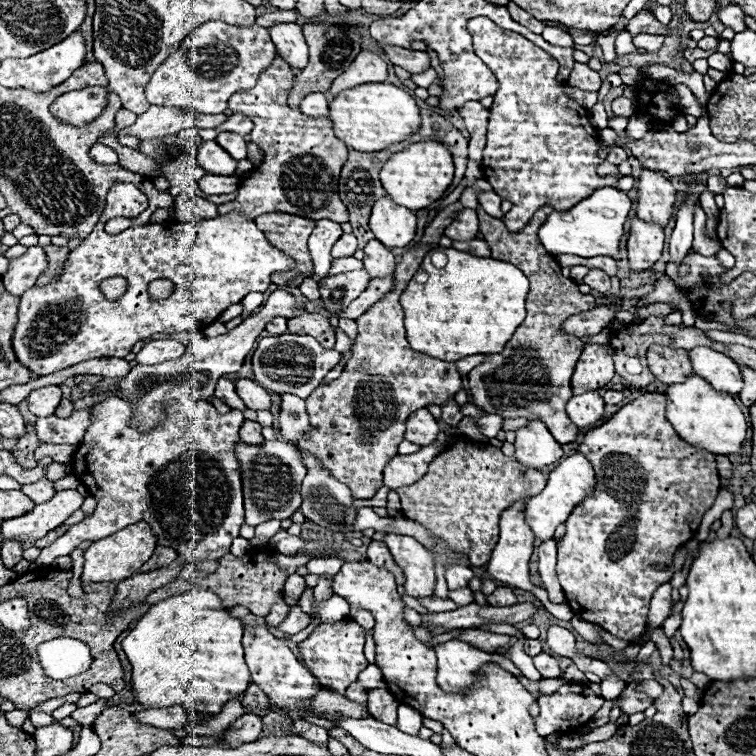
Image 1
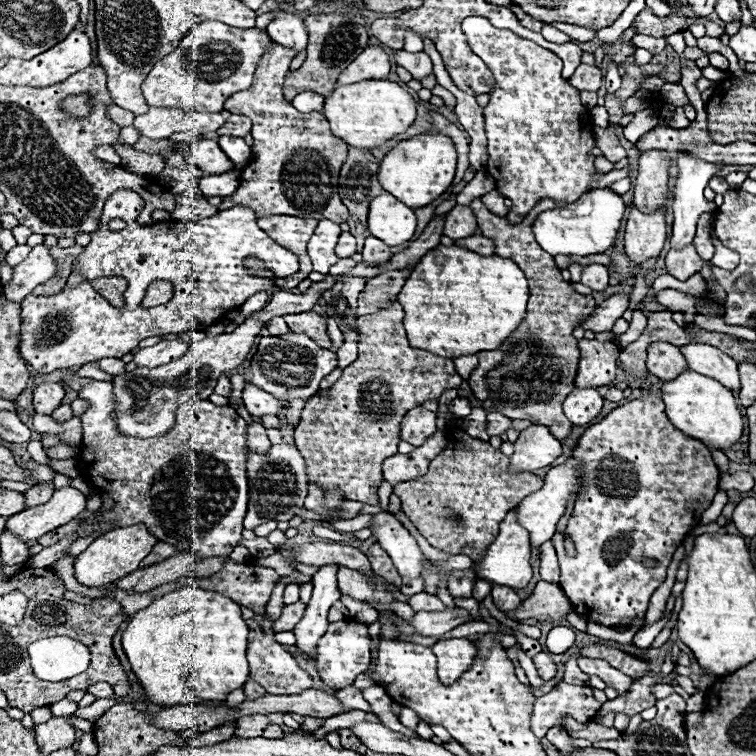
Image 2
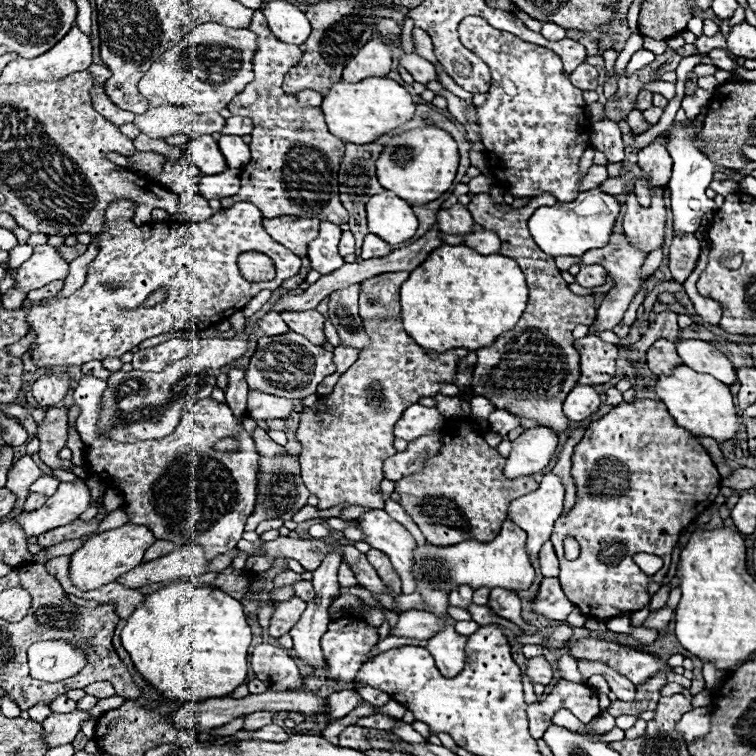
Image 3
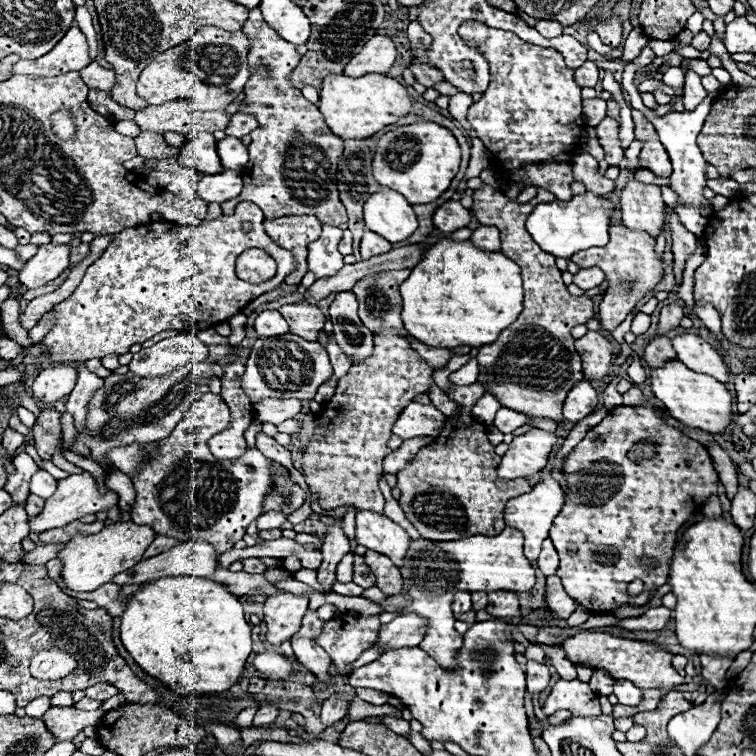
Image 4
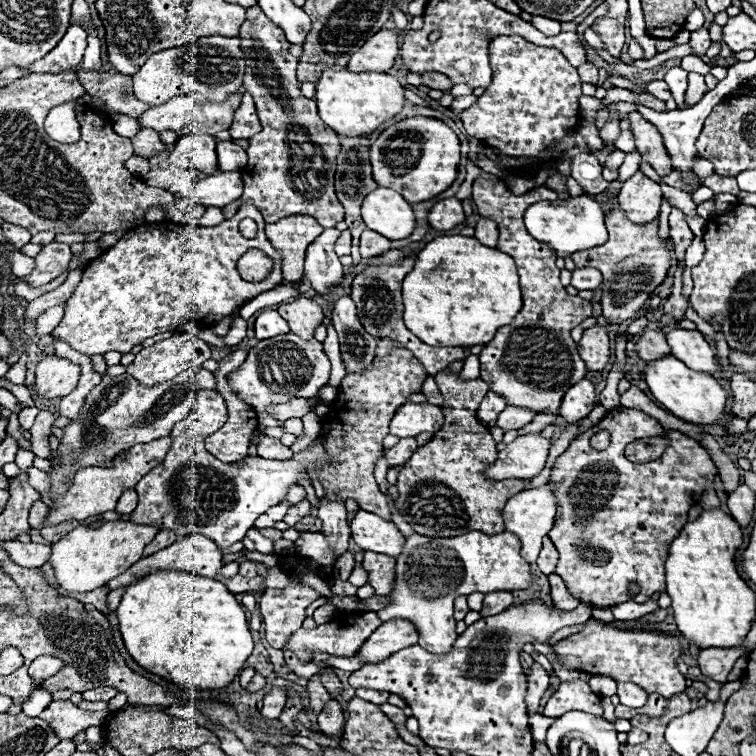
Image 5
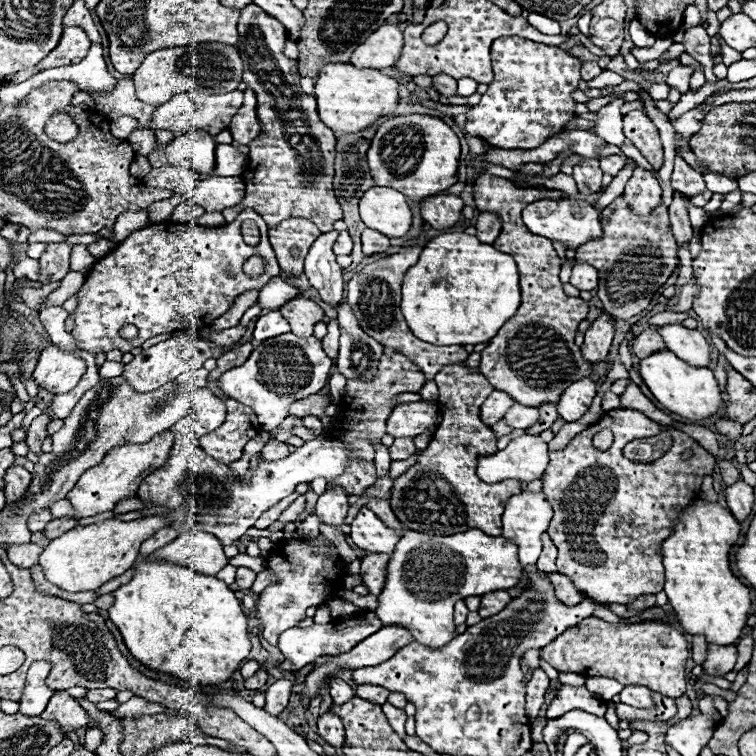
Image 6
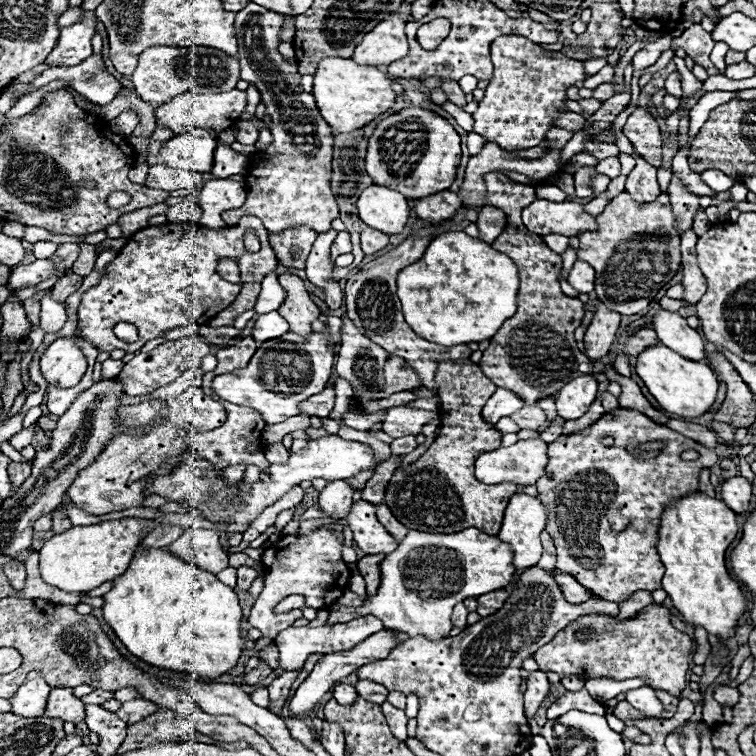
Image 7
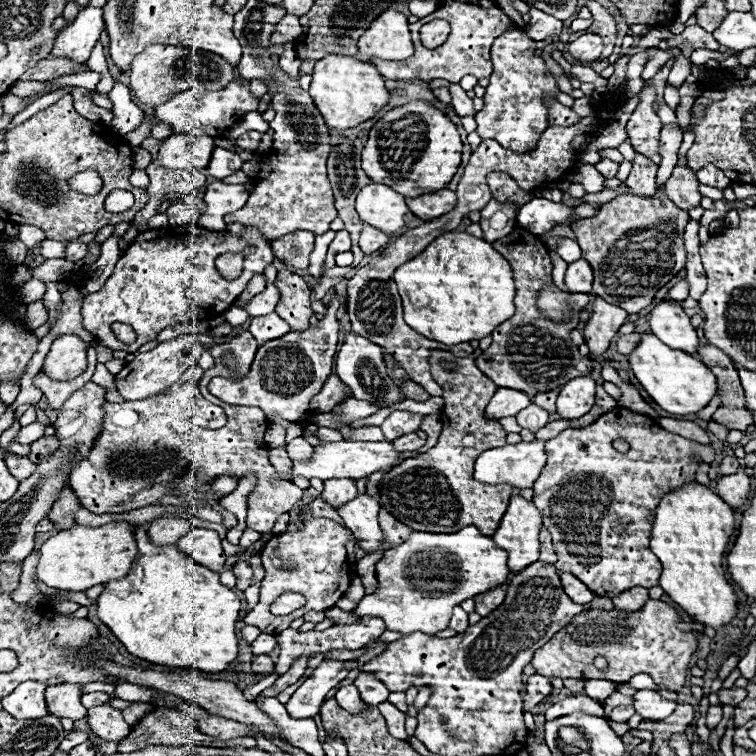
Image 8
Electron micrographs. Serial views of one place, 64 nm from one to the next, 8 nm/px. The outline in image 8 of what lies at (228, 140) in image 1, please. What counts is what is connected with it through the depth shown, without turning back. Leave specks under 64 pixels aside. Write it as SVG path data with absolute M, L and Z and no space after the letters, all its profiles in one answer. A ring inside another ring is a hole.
M214 148L212 152L212 158L210 158L210 164L208 168L204 170L208 176L212 178L226 178L226 176L232 176L234 172L238 172L242 168L242 160L238 154L230 152L230 150L224 150L224 148Z

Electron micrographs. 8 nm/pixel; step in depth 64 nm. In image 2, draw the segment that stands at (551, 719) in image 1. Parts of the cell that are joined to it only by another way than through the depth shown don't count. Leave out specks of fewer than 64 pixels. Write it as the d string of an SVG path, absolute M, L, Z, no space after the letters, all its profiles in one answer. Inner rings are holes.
M560 682L551 692L534 701L530 728L536 738L544 738L548 728L560 724L560 718L564 714L570 714L584 724L584 722L590 722L598 710L600 710L600 704L592 696L590 686Z

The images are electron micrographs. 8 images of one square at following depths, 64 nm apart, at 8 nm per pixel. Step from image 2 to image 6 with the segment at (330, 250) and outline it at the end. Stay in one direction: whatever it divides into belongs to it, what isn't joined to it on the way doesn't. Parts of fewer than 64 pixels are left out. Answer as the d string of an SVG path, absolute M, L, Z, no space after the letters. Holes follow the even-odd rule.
M336 230L320 234L306 256L304 268L304 274L308 276L310 284L320 292L320 298L330 306L338 306L344 298L342 268L336 264L336 256L332 252L332 244L336 242L336 238L338 238Z

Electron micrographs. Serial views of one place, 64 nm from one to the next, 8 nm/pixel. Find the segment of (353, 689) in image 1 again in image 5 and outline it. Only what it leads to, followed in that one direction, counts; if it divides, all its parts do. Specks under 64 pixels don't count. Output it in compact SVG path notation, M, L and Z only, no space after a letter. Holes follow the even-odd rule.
M330 700L324 710L318 716L318 726L320 732L326 736L342 736L342 726L344 726L344 714L342 714L342 704L336 700Z

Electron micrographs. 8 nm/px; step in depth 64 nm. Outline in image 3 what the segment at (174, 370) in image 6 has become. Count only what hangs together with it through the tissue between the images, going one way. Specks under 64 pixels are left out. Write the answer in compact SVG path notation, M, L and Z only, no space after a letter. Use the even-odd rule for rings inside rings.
M172 338L154 348L138 350L134 354L132 366L134 366L134 370L142 370L142 372L160 372L168 364L174 364L174 362L182 360L184 356L188 356L190 352L198 352L198 350L200 350L198 340Z

